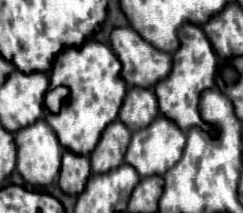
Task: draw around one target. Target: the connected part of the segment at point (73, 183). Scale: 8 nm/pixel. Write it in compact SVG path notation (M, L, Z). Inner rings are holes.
M64 151L58 181L60 189L66 195L78 195L80 191L84 191L88 177L90 177L90 159L84 155L76 155L72 151Z

